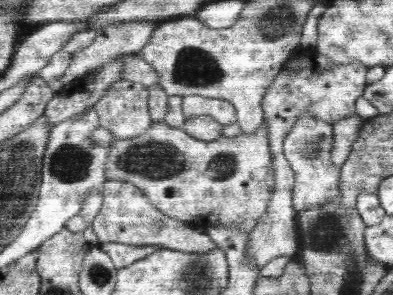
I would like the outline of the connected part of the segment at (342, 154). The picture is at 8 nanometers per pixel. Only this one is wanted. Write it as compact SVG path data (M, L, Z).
M356 113L333 124L332 164L336 168L341 169L352 153L353 143L361 132L363 121Z

